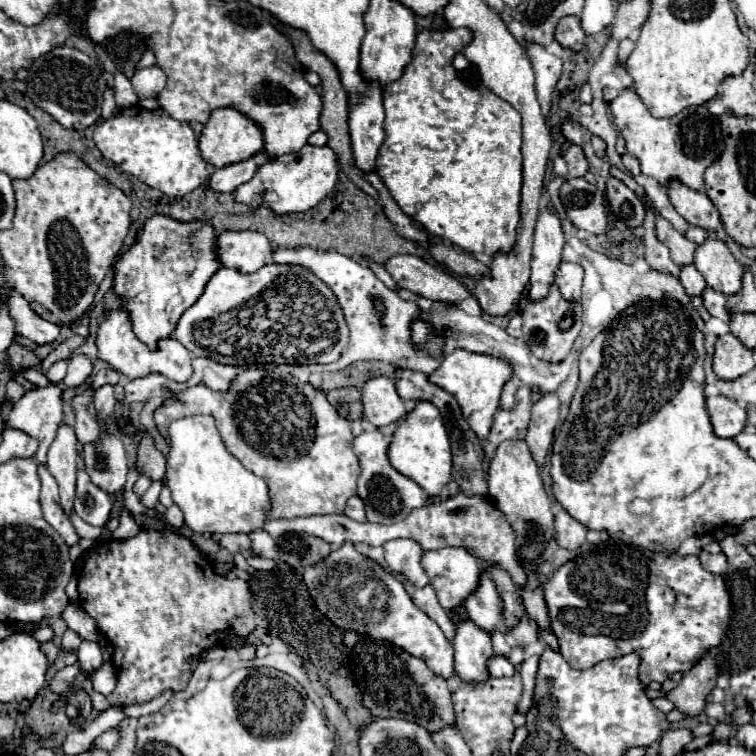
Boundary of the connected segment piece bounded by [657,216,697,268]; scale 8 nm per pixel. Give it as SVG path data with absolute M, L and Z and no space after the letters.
M657 216L657 238L663 240L663 244L671 250L671 260L677 266L689 266L693 264L693 248L697 248L695 242L687 240L685 234L677 232L665 218Z

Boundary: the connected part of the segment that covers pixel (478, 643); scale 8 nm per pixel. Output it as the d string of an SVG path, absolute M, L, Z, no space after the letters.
M463 620L455 632L455 672L465 682L487 680L487 656L493 656L491 636L473 620Z

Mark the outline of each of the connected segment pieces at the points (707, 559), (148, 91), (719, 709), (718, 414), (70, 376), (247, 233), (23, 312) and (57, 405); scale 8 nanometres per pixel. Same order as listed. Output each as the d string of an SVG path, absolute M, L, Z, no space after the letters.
M701 552L699 560L707 572L713 572L713 574L725 574L727 572L727 558L723 556L723 552L719 552L719 554Z
M149 66L149 68L137 70L133 74L131 82L133 82L133 88L139 98L149 98L149 96L155 98L165 88L167 76L159 66Z
M709 703L706 705L705 714L707 716L711 716L711 718L715 718L717 722L725 722L725 718L727 718L727 714L725 714L725 708L720 703Z
M727 396L707 398L707 410L719 438L735 438L747 424L747 410Z
M77 354L71 358L63 382L68 387L76 388L86 382L91 376L91 370L93 370L93 362L85 354Z
M227 230L219 234L219 260L225 268L237 268L245 274L253 274L271 262L273 248L269 240L251 230Z
M17 292L9 294L7 304L9 304L9 312L15 320L17 334L27 336L31 342L35 342L39 346L57 342L59 326L35 316L35 312L31 312L31 308L27 308L27 302Z
M49 384L45 388L33 388L23 394L19 402L13 404L13 410L7 416L7 424L27 432L39 440L39 450L35 454L39 464L47 464L47 448L55 438L55 432L63 420L61 410L61 388Z

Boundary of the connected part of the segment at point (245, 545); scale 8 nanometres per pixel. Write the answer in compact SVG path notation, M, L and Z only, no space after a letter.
M213 536L215 542L219 542L223 548L227 548L231 554L247 550L251 556L257 556L251 552L251 538L249 536Z

